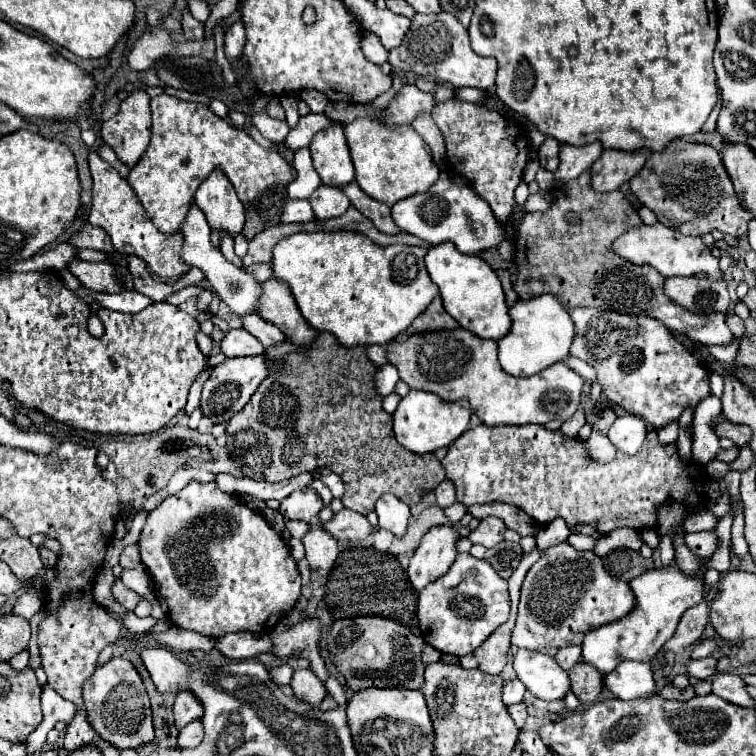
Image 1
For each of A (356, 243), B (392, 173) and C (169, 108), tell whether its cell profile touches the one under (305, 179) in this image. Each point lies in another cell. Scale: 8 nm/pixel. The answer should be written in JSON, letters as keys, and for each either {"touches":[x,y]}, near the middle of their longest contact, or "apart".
{"A":"apart","B":"apart","C":{"touches":[295,173]}}

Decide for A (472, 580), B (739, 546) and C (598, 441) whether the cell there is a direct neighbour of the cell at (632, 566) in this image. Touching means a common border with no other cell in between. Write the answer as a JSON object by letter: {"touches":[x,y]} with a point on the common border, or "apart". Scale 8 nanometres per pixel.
{"A":"apart","B":"apart","C":"apart"}

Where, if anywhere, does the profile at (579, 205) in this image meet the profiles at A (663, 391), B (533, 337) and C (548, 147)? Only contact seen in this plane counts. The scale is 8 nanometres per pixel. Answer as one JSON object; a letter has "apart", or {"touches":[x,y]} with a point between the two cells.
{"A":{"touches":[624,313]},"B":{"touches":[547,293]},"C":"apart"}

